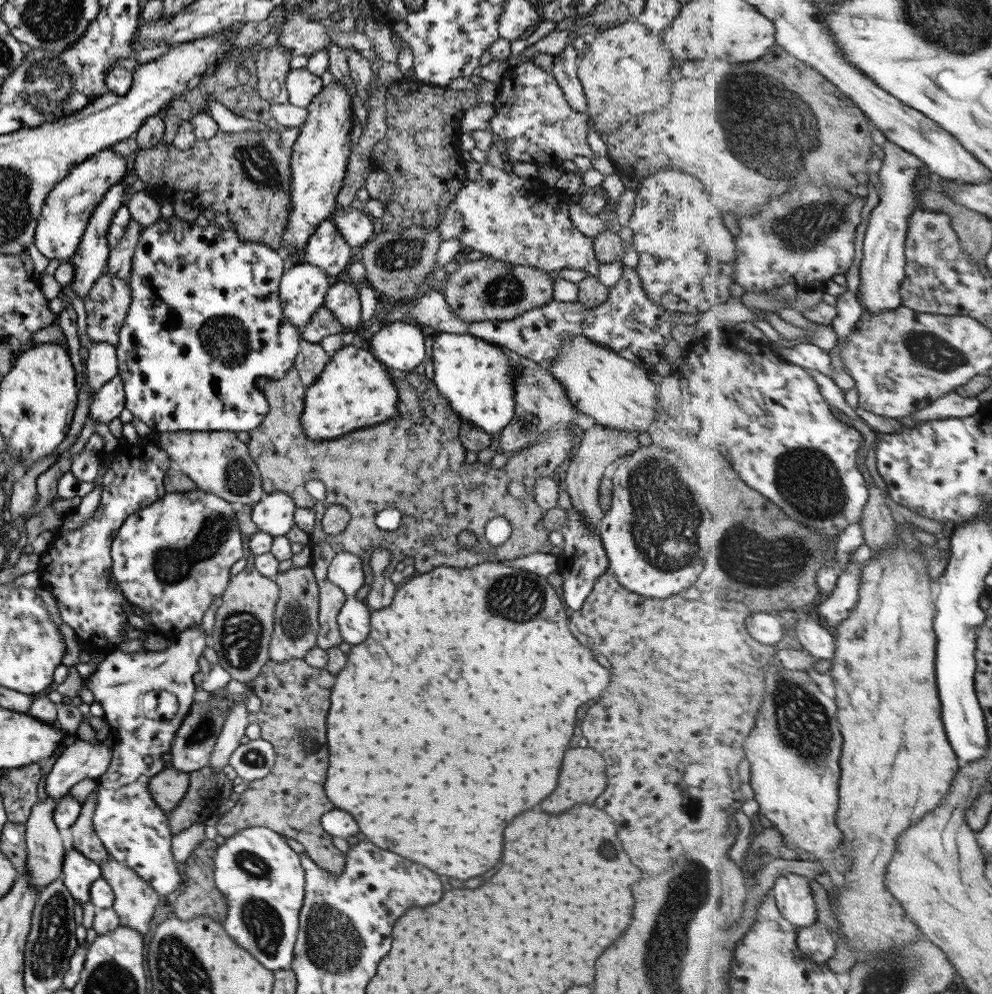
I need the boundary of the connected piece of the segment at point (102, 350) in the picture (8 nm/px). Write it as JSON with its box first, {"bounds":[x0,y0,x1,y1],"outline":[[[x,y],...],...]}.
{"bounds":[85,342,118,392],"outline":[[[91,342],[88,358],[85,362],[87,383],[92,392],[100,390],[109,380],[118,374],[118,359],[113,344]]]}

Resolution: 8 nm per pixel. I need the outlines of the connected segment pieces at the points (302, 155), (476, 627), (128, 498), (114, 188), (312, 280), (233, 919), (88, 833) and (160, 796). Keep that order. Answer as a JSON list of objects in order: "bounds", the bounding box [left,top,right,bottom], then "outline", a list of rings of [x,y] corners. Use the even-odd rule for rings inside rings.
[{"bounds":[280,82,352,252],"outline":[[[339,82],[323,87],[322,92],[307,106],[306,122],[299,128],[299,135],[291,147],[290,155],[290,218],[282,238],[280,252],[301,252],[310,236],[324,220],[335,211],[338,194],[344,184],[352,132],[351,94]]]},{"bounds":[324,561,611,880],"outline":[[[488,561],[464,570],[433,568],[432,572],[414,576],[400,584],[394,602],[388,608],[370,614],[370,636],[362,644],[352,646],[348,662],[336,676],[332,688],[332,706],[326,720],[330,768],[324,784],[330,802],[340,810],[350,812],[362,834],[372,844],[396,852],[416,864],[424,864],[436,874],[468,880],[492,870],[502,856],[502,832],[506,824],[516,814],[530,810],[534,804],[544,800],[556,788],[562,756],[574,732],[576,708],[598,698],[611,682],[611,673],[596,662],[594,652],[582,646],[568,628],[566,607],[546,577],[516,569],[504,562]]]},{"bounds":[35,435,174,654],"outline":[[[147,435],[140,436],[132,446],[117,446],[110,460],[110,470],[102,478],[98,508],[80,528],[66,532],[58,528],[50,546],[40,554],[40,566],[35,570],[40,575],[41,586],[55,598],[63,622],[75,630],[77,640],[91,654],[111,651],[121,642],[134,640],[141,632],[148,631],[130,625],[124,609],[128,600],[120,589],[110,585],[111,544],[130,515],[165,495],[163,479],[174,465],[157,440]],[[123,630],[127,630],[125,637],[121,635]]]},{"bounds":[70,180,124,298],"outline":[[[122,180],[115,182],[110,188],[110,192],[106,192],[100,204],[96,206],[96,210],[90,218],[90,222],[82,236],[82,240],[78,245],[77,251],[74,257],[70,259],[71,264],[75,269],[75,277],[72,281],[71,288],[80,296],[84,298],[88,291],[91,291],[94,283],[103,275],[107,269],[108,256],[109,256],[109,246],[106,240],[106,235],[108,235],[108,229],[110,229],[110,223],[116,215],[116,211],[123,206],[124,201],[124,186],[122,185]]]},{"bounds":[279,263,333,331],"outline":[[[304,263],[285,271],[279,284],[279,301],[283,316],[300,331],[312,315],[325,304],[325,296],[333,279],[322,269]]]},{"bounds":[214,827,305,970],"outline":[[[266,827],[245,828],[218,845],[214,855],[214,880],[216,888],[227,900],[224,930],[268,970],[288,969],[294,954],[299,929],[299,912],[305,897],[305,870],[300,855],[288,843],[285,836]]]},{"bounds":[70,792,110,863],"outline":[[[97,792],[92,793],[81,806],[81,812],[70,830],[72,832],[72,844],[74,850],[82,853],[86,858],[98,863],[108,860],[110,858],[109,852],[98,838],[92,818],[94,817],[94,810],[96,809]]]},{"bounds":[149,767,190,814],"outline":[[[164,767],[158,774],[149,778],[149,791],[154,802],[167,814],[180,806],[190,781],[187,772]]]}]

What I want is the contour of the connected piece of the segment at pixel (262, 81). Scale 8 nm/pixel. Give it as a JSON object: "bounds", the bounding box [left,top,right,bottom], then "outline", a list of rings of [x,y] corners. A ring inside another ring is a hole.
{"bounds":[255,45,291,105],"outline":[[[275,45],[271,49],[262,49],[255,59],[258,82],[256,88],[262,99],[271,105],[289,102],[286,88],[286,77],[290,68],[291,50],[282,45]]]}

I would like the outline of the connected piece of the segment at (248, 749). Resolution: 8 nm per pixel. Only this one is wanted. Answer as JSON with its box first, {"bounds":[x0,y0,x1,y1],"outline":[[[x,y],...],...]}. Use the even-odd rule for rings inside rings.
{"bounds":[229,739,277,780],"outline":[[[256,739],[240,743],[231,754],[229,764],[244,780],[264,778],[273,769],[277,754],[273,744],[267,740]]]}

